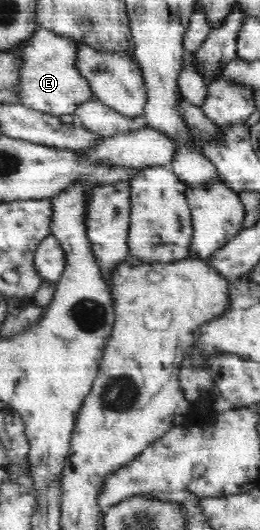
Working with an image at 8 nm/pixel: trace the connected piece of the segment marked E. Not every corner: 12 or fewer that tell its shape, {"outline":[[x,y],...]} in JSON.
{"outline":[[36,29],[19,51],[19,102],[58,118],[93,98],[80,45]]}

